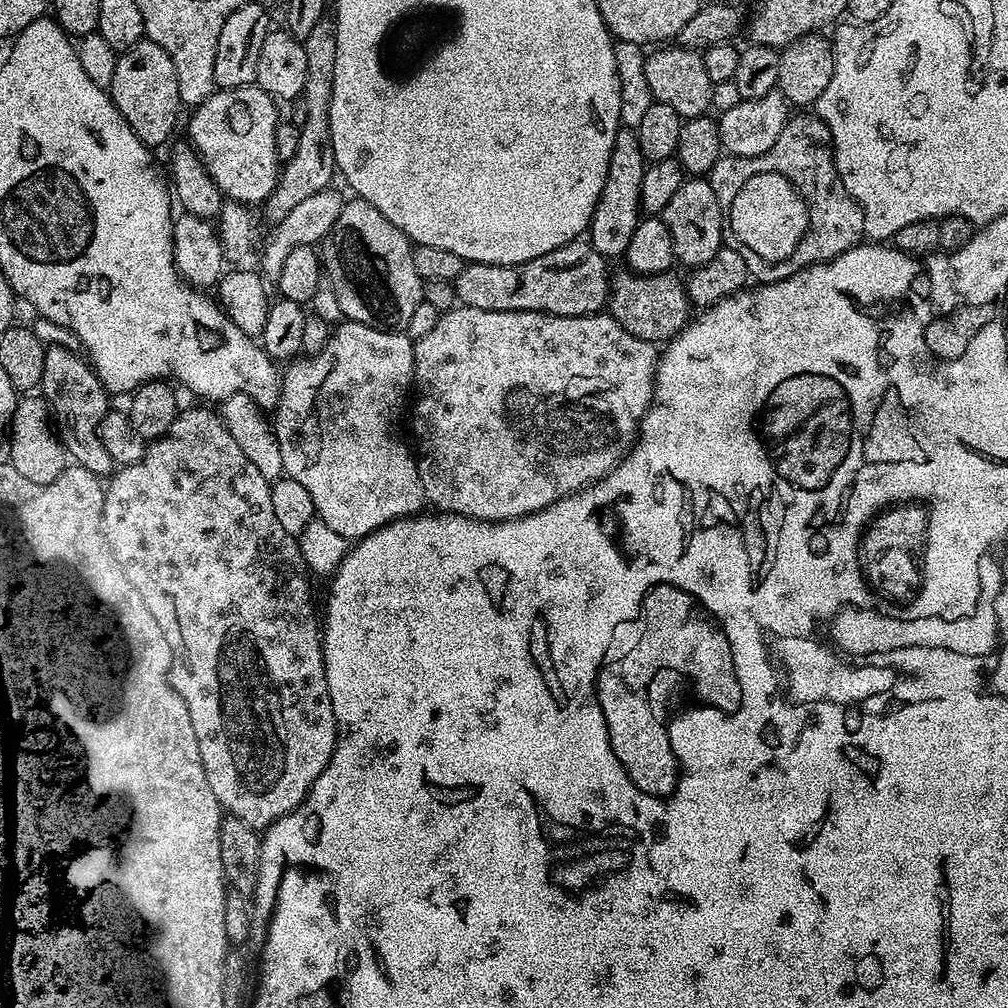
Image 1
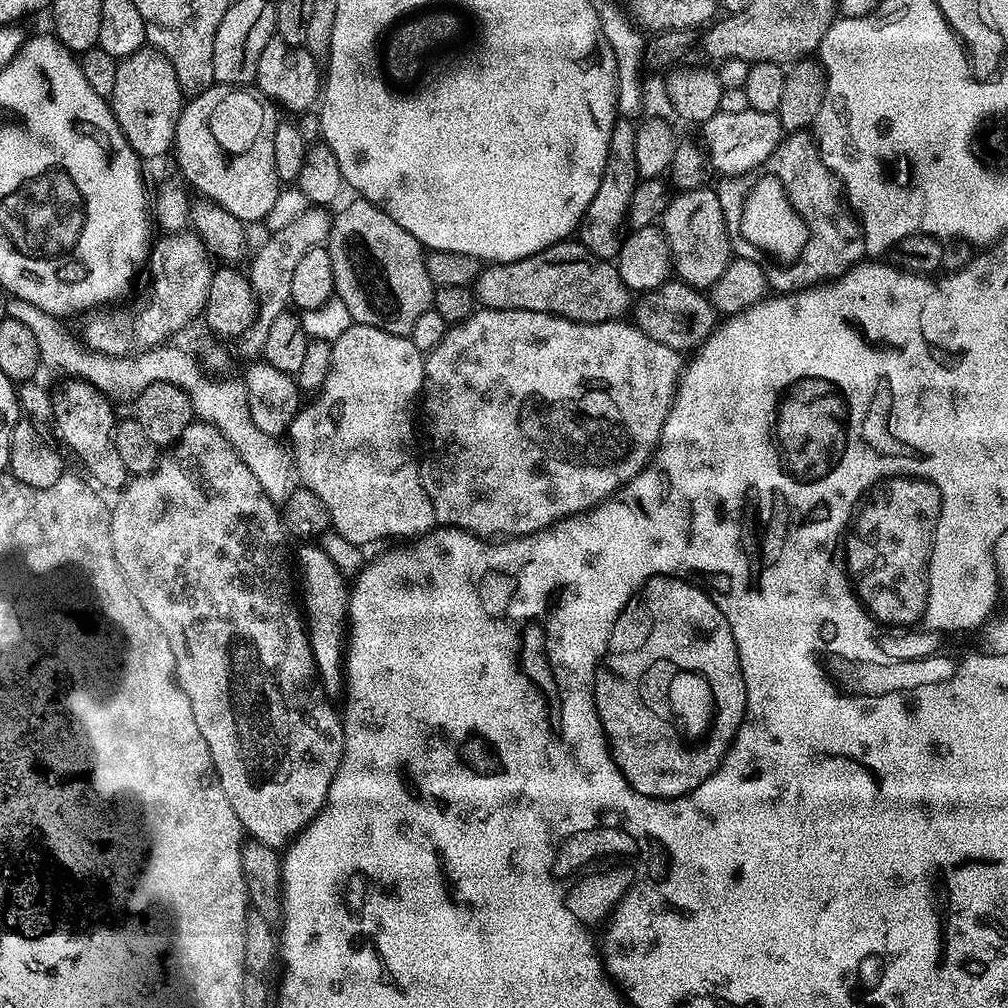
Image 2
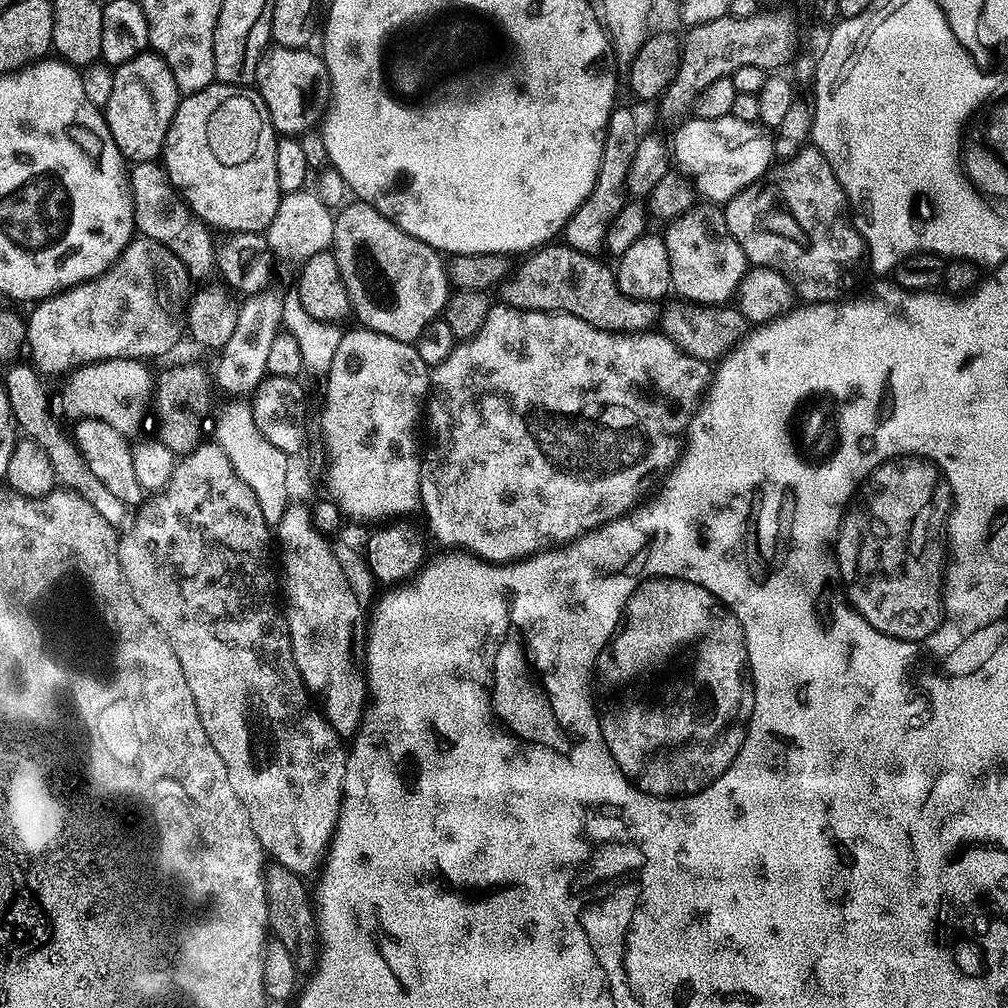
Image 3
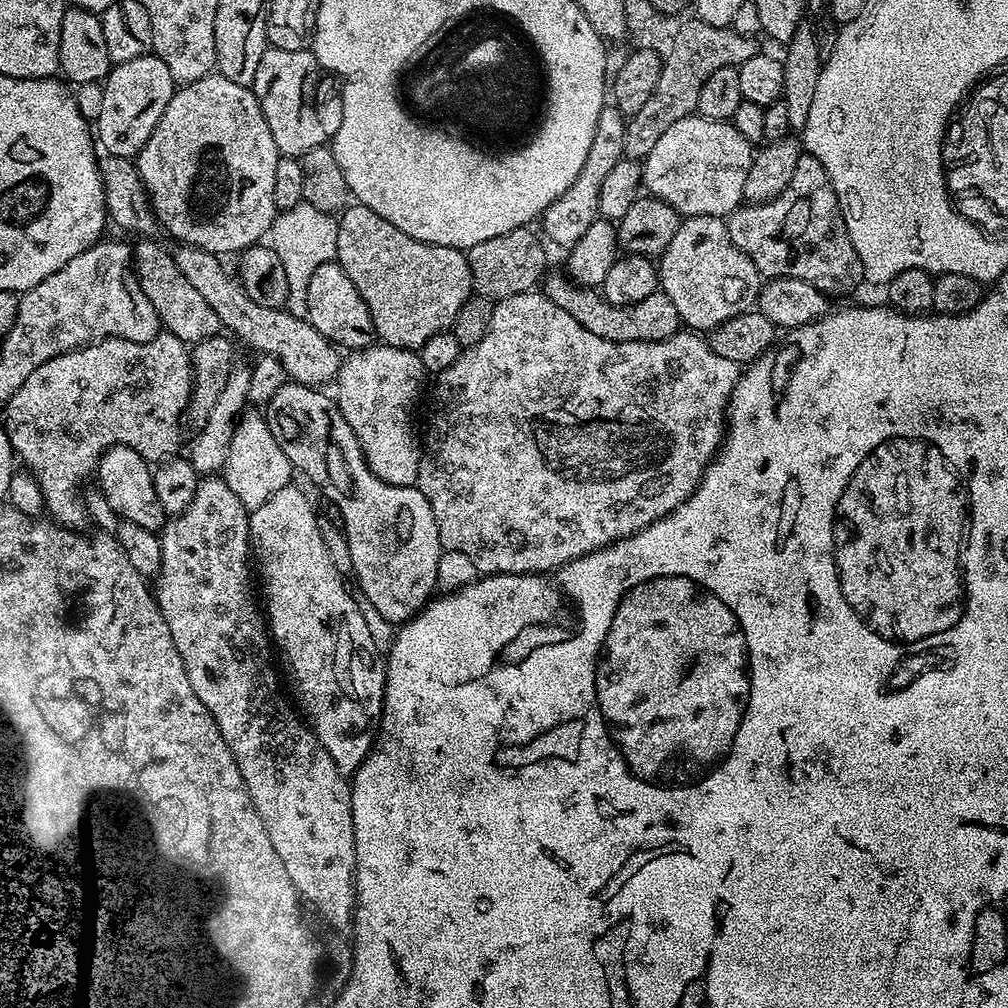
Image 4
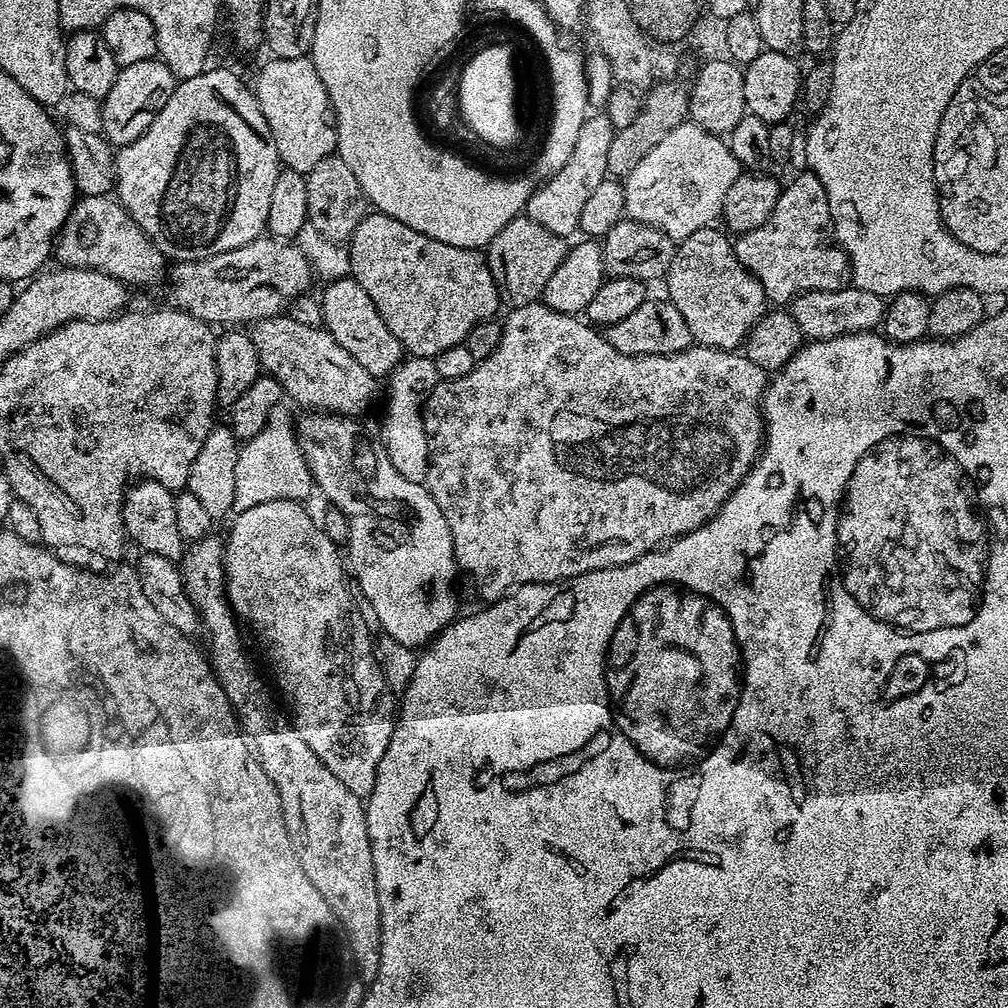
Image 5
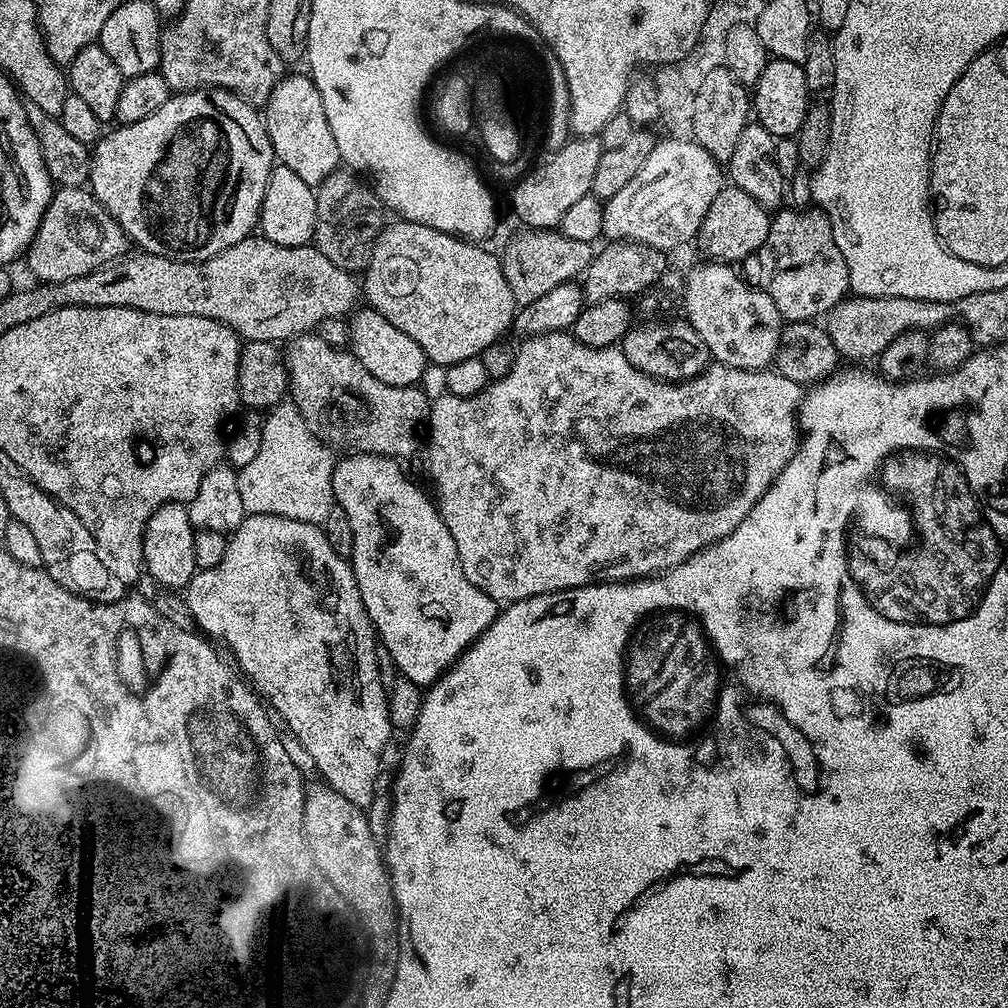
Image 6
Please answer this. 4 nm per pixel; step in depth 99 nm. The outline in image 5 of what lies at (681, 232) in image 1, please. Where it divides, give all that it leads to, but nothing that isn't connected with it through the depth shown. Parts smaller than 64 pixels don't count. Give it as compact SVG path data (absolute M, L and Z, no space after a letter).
M716 226L694 230L694 234L675 245L673 261L666 275L666 296L678 306L678 314L686 318L686 326L690 326L690 334L697 345L736 350L747 340L752 327L764 317L766 297L756 277L738 262L733 241L721 232Z

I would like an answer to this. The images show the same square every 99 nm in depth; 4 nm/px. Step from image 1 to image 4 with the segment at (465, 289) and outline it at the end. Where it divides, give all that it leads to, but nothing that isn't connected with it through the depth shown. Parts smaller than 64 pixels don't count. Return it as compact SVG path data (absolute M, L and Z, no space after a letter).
M563 271L560 272L543 277L544 295L554 302L554 306L562 306L562 310L566 310L574 322L586 326L590 334L598 334L598 338L606 338L610 342L658 342L669 340L675 332L681 331L678 309L662 291L657 290L650 294L650 298L642 298L642 302L637 304L611 304L595 287L584 287Z

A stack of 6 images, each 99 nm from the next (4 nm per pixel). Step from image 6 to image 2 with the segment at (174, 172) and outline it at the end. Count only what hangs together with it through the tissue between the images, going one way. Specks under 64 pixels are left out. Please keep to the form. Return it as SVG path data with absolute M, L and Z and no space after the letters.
M213 83L212 87L191 97L180 110L174 141L174 157L180 167L179 175L183 183L189 189L197 188L205 201L212 201L235 218L245 222L263 221L270 214L270 208L282 189L274 170L274 130L278 123L276 112L278 108L273 101L248 86Z

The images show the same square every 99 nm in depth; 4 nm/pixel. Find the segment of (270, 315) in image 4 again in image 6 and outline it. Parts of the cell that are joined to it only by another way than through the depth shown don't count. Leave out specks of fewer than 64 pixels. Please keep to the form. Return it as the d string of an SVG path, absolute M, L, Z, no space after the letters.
M318 334L295 336L287 341L282 355L288 368L290 398L306 418L312 433L325 445L344 448L340 450L349 453L369 452L393 458L408 456L415 450L430 407L423 388L386 386L386 382L378 382L351 351L330 346Z

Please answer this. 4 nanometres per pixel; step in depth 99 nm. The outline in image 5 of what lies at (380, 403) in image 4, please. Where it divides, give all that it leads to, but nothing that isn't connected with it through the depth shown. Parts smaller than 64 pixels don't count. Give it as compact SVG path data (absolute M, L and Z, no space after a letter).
M408 356L392 375L387 377L388 409L380 424L379 443L384 445L394 470L410 482L424 484L428 479L428 439L424 429L424 404L438 382L435 359L427 356Z

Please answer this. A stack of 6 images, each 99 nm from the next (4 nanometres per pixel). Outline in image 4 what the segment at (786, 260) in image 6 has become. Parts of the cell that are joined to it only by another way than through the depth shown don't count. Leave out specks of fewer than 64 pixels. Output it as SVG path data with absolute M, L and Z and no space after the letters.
M801 154L798 158L798 170L794 170L794 178L790 178L790 186L786 186L788 196L780 200L780 208L794 204L794 208L808 210L810 218L804 218L806 224L806 236L810 242L816 242L818 248L810 250L810 266L808 258L802 258L804 270L798 270L802 274L804 282L812 278L818 282L818 286L826 286L824 295L829 298L844 296L847 292L855 290L859 284L865 283L864 271L862 270L862 258L858 258L858 250L854 250L854 242L850 242L850 234L846 230L846 222L842 218L842 210L838 202L838 194L826 174L826 166L818 162L818 158Z

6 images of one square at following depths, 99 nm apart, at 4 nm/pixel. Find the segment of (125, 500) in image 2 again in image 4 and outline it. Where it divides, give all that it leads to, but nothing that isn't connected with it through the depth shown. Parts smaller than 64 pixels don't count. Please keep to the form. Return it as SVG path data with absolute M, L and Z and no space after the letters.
M212 474L201 479L197 483L196 493L188 509L180 516L171 517L158 533L161 546L161 566L158 573L160 585L154 588L156 604L160 607L162 618L166 620L166 626L170 626L170 634L174 638L174 646L178 646L178 654L182 654L182 666L186 670L186 678L190 678L190 686L194 686L194 694L198 694L198 702L202 702L202 706L206 706L206 710L210 710L226 746L230 746L230 750L238 762L238 770L242 774L246 790L252 799L252 805L258 810L264 823L264 829L270 834L270 842L274 842L274 850L278 850L278 858L282 858L282 866L286 866L286 874L290 874L290 882L299 892L301 901L311 898L319 905L319 908L323 909L326 915L331 917L332 922L344 926L348 921L348 913L354 910L356 902L356 847L354 846L352 789L349 781L338 770L338 766L334 766L334 758L330 758L330 754L326 754L322 742L318 742L312 729L294 711L290 700L290 705L288 705L287 698L280 693L280 680L276 677L275 670L272 669L274 648L270 643L270 633L266 627L265 617L262 615L261 605L258 603L257 593L256 596L252 593L254 572L250 567L249 515L249 509L244 508L242 502L238 502L238 494L234 494L234 490L230 490L230 486L223 478Z

